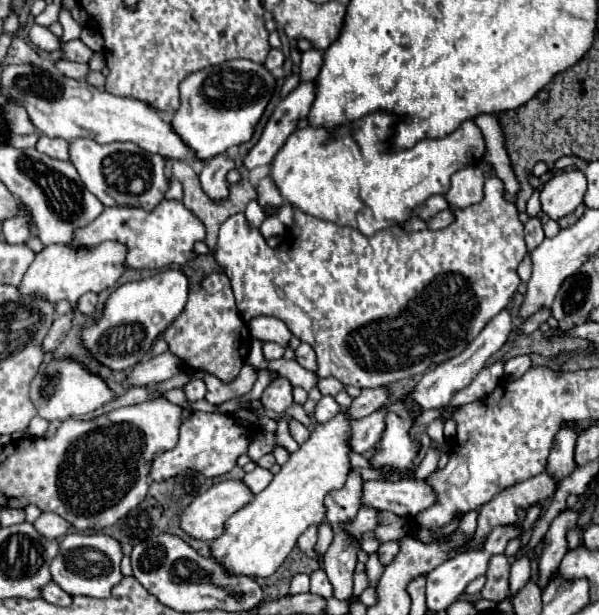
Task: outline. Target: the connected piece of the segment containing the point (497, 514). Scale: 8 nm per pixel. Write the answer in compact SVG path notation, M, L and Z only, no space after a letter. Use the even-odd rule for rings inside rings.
M542 471L540 475L530 477L528 481L522 481L514 487L500 491L492 501L480 507L478 531L476 531L476 537L466 545L466 549L478 547L478 543L482 543L482 539L488 535L492 527L518 521L516 507L528 509L536 501L546 501L548 497L552 497L556 491L556 485L558 481L548 471Z

